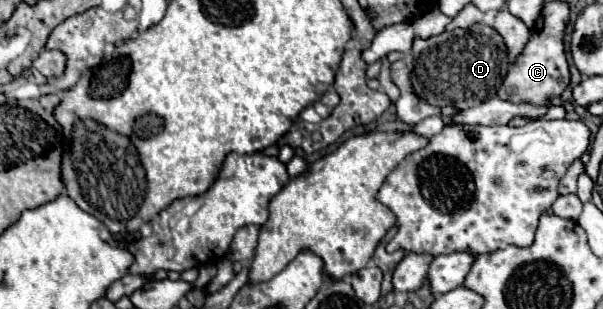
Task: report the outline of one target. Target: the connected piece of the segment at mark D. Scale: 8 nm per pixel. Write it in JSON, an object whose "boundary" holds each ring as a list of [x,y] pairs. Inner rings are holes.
{"boundary":[[[482,22],[470,26],[468,30],[456,28],[452,32],[442,32],[430,38],[414,38],[412,54],[412,90],[420,100],[428,102],[430,106],[472,108],[496,96],[510,70],[508,48],[504,46],[504,38],[496,34],[494,26],[486,26]]]}

